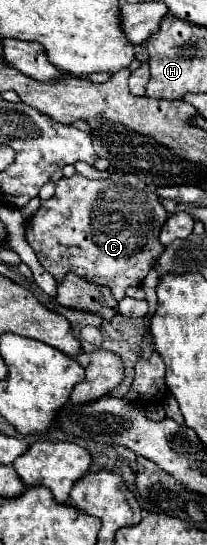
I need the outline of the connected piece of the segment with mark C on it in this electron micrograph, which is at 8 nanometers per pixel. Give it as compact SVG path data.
M76 172L56 184L56 194L50 200L40 202L38 212L26 222L26 240L34 248L40 264L56 278L56 282L62 282L66 274L72 272L92 284L110 288L112 296L122 300L126 296L124 290L128 286L140 286L150 272L152 262L162 254L164 246L160 244L158 234L166 218L168 212L158 194L150 190L148 184L142 184L138 176L114 172L104 180L90 180Z

